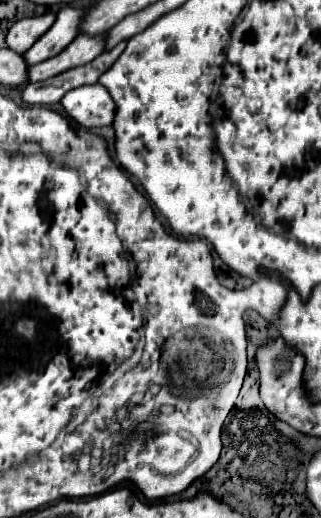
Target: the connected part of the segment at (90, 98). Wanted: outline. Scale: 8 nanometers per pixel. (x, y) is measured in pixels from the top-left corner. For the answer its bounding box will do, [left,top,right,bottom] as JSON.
[61,84,115,128]

